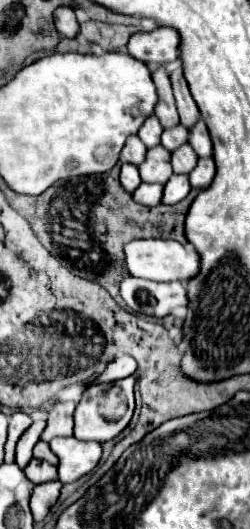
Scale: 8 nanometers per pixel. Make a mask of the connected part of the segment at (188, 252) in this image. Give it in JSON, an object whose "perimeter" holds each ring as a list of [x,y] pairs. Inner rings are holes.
{"perimeter":[[[132,240],[124,246],[126,266],[132,276],[154,280],[154,282],[188,282],[200,272],[200,254],[190,244],[180,244],[176,240]]]}

